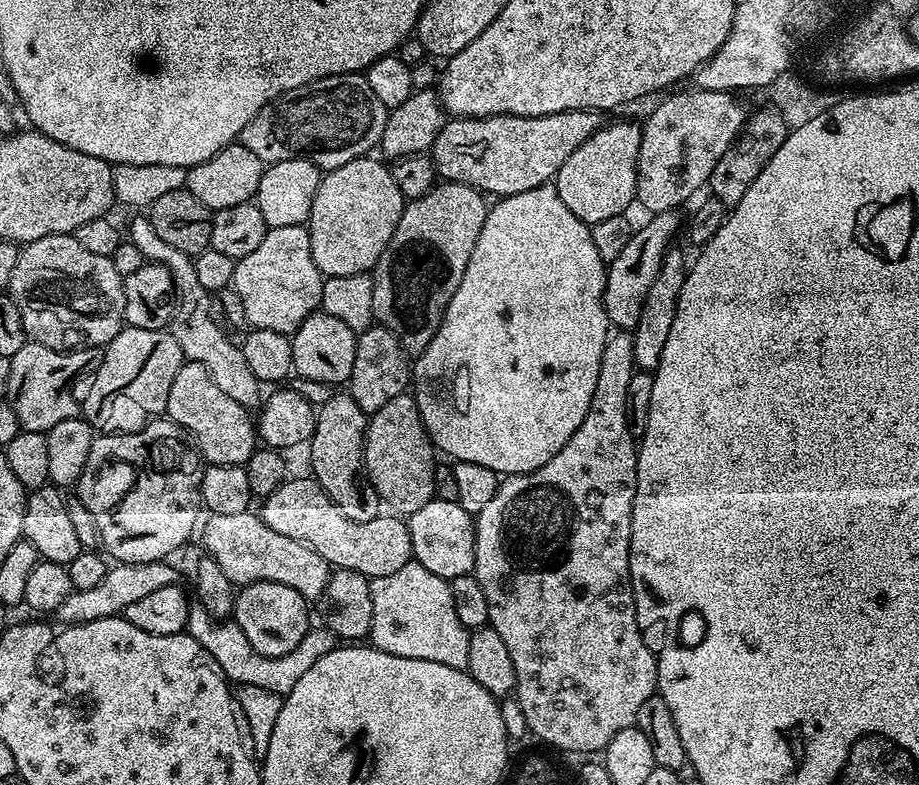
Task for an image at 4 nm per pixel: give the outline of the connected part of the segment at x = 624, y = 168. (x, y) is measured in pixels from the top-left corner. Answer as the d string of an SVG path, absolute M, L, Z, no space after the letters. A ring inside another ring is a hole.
M620 120L617 124L605 123L594 135L586 138L558 170L554 178L556 193L566 202L570 214L574 214L591 226L602 218L623 216L629 210L628 203L636 200L636 167L640 149L641 125Z

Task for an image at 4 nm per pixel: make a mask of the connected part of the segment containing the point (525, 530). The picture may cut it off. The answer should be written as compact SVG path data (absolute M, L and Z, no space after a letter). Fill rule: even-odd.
M613 331L611 335L609 335L606 346L602 350L602 362L598 366L598 383L594 386L594 398L590 398L590 410L586 414L586 418L582 418L582 426L578 426L578 430L574 430L570 442L566 442L566 446L562 446L562 450L558 450L558 454L554 454L554 458L550 458L550 462L546 462L546 466L542 466L538 470L527 472L521 476L509 476L501 479L500 488L494 494L494 498L490 498L489 504L483 508L482 511L475 513L474 516L476 522L476 567L474 569L474 575L478 586L482 586L482 594L486 594L486 606L490 606L488 624L494 630L498 630L498 634L502 637L502 642L506 645L507 652L510 653L510 662L514 662L514 674L516 675L515 703L522 710L522 714L526 714L526 726L528 727L529 733L531 733L533 737L536 735L542 743L549 744L552 748L561 748L564 752L603 753L604 747L610 742L610 738L614 738L614 734L618 734L618 730L626 730L635 725L636 715L638 714L638 709L642 707L642 702L646 702L646 698L655 696L658 692L656 687L657 653L649 650L647 640L645 640L644 635L638 630L636 603L634 602L632 579L630 578L630 526L632 525L634 494L636 493L636 453L638 451L638 444L632 435L632 431L626 426L626 390L630 386L630 378L635 371L637 371L637 367L636 359L634 358L634 342L632 341L631 331Z

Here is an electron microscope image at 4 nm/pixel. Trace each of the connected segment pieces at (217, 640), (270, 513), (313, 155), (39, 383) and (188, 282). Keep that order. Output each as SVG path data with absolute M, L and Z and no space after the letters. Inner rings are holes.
M199 606L189 609L186 632L212 655L214 662L218 662L224 676L233 685L262 686L262 690L270 690L282 698L287 696L290 690L294 690L294 682L298 682L298 678L302 678L302 674L306 674L306 670L310 670L310 666L318 662L318 658L322 658L326 648L326 644L315 640L315 635L309 634L302 638L302 642L298 642L298 646L294 646L294 650L290 650L290 654L263 656L258 654L258 650L254 650L254 646L250 646L250 642L246 642L246 634L242 634L235 622L217 622L209 616L205 608Z
M300 476L297 480L285 479L284 484L278 486L278 490L263 497L261 504L264 505L258 508L258 514L266 522L266 526L270 526L270 530L278 530L278 534L286 534L286 538L294 538L294 542L310 546L333 569L354 570L369 578L394 574L394 570L402 570L402 566L413 560L408 525L399 515L381 514L370 518L370 522L354 522L354 518L346 518L346 514L338 510L336 503L320 489L315 479L305 476Z
M347 72L318 78L306 86L283 92L262 106L262 110L258 110L256 117L240 131L238 140L246 146L246 150L250 150L250 154L258 154L265 165L277 164L283 160L308 160L321 170L331 170L346 166L346 162L354 162L360 156L368 156L371 148L375 149L379 145L386 121L388 112L382 102L378 102L374 90L370 90L367 75Z
M25 342L22 350L18 350L18 354L11 356L10 362L10 378L12 379L10 403L21 429L25 432L47 434L54 426L58 426L58 422L77 416L78 400L77 397L76 400L72 397L72 387L79 382L80 376L91 377L103 357L103 351L98 348L76 348L73 352L63 352L35 342Z
M136 214L129 226L126 228L127 239L142 250L145 261L164 264L171 272L178 289L178 303L174 308L174 315L170 325L170 331L178 346L182 346L182 354L188 360L198 362L210 370L210 378L214 378L215 384L226 393L229 398L234 398L243 408L255 409L262 400L262 381L252 371L242 354L239 344L230 342L222 330L218 330L218 322L210 314L210 302L212 297L202 286L198 286L198 277L194 274L192 265L193 257L187 256L182 250L174 250L163 238L158 238L154 226L148 221L147 215Z

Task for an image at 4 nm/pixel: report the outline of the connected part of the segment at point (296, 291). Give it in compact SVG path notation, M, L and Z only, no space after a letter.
M302 224L269 228L261 244L253 252L236 261L234 278L231 282L231 287L236 289L238 298L242 298L242 310L246 310L246 318L252 328L278 330L285 334L296 332L304 319L317 311L323 285L324 280L310 250L310 234L307 227Z

